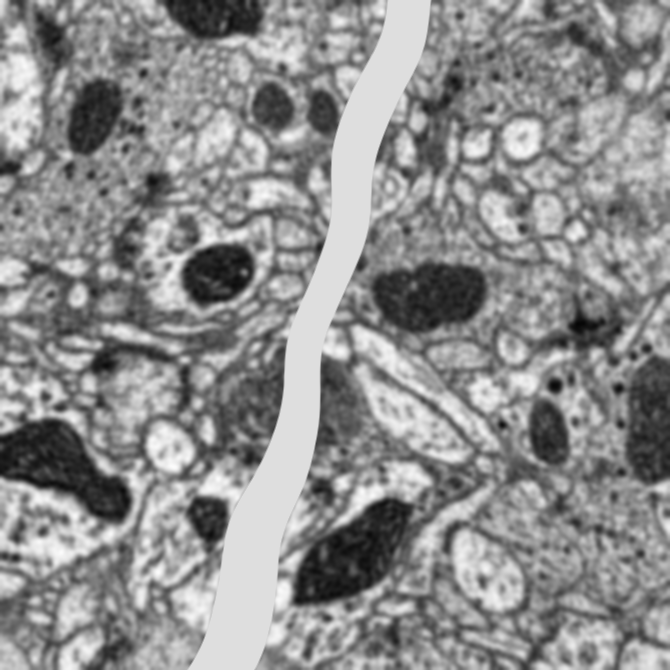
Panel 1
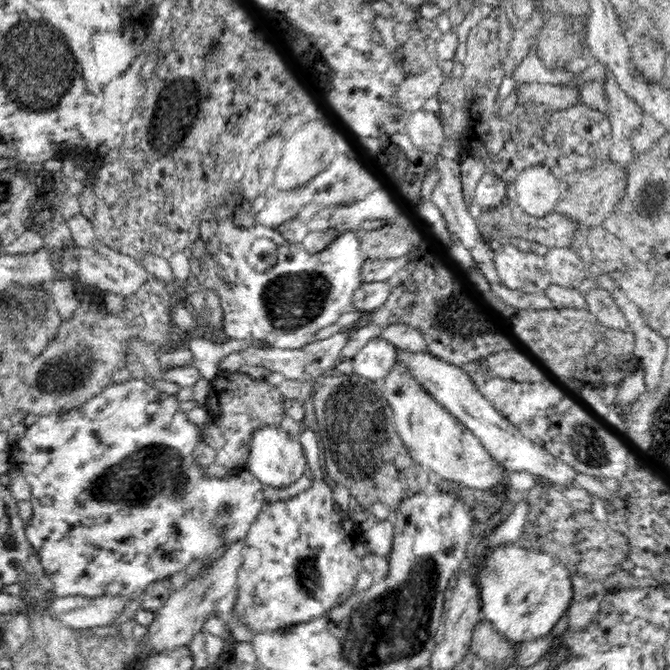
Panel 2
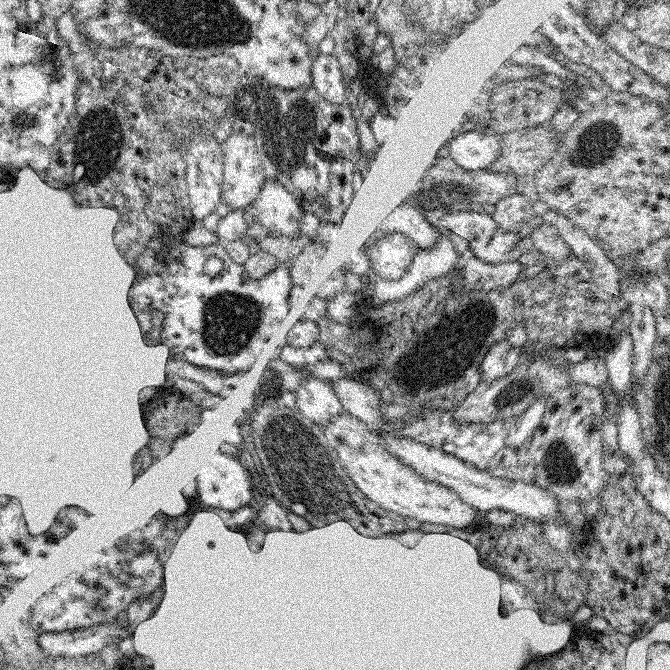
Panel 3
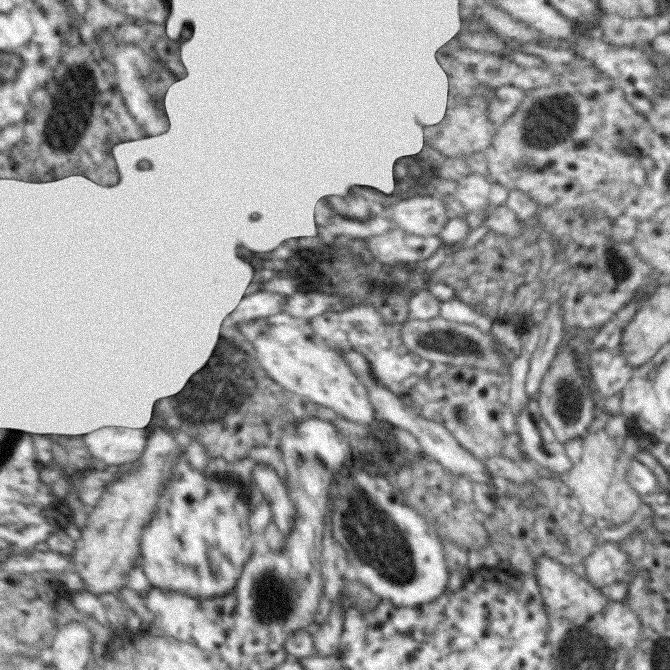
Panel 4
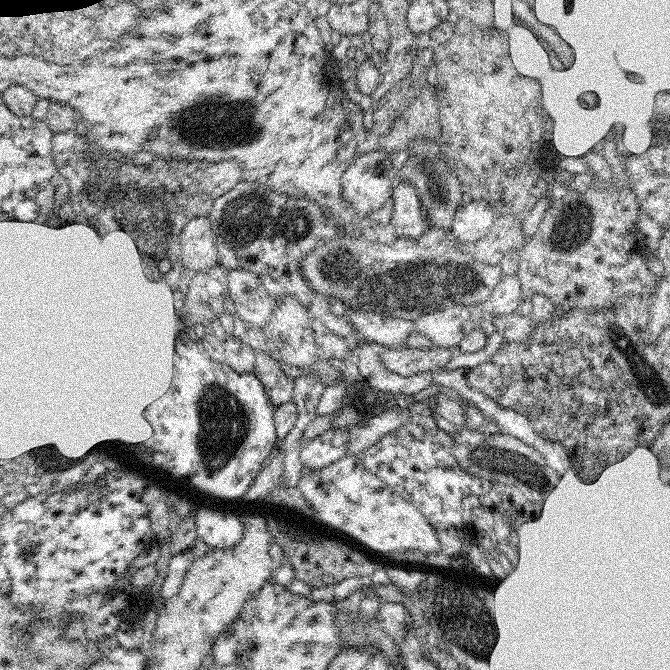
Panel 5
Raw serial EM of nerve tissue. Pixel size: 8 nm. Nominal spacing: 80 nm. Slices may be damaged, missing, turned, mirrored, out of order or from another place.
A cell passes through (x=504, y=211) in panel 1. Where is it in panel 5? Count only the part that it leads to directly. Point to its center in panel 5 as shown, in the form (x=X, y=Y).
(x=450, y=326)

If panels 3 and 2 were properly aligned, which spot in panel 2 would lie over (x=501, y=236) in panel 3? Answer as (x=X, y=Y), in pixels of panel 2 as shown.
(x=551, y=287)

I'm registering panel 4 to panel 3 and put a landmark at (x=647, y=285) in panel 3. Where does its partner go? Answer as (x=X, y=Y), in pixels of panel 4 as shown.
(x=603, y=268)

